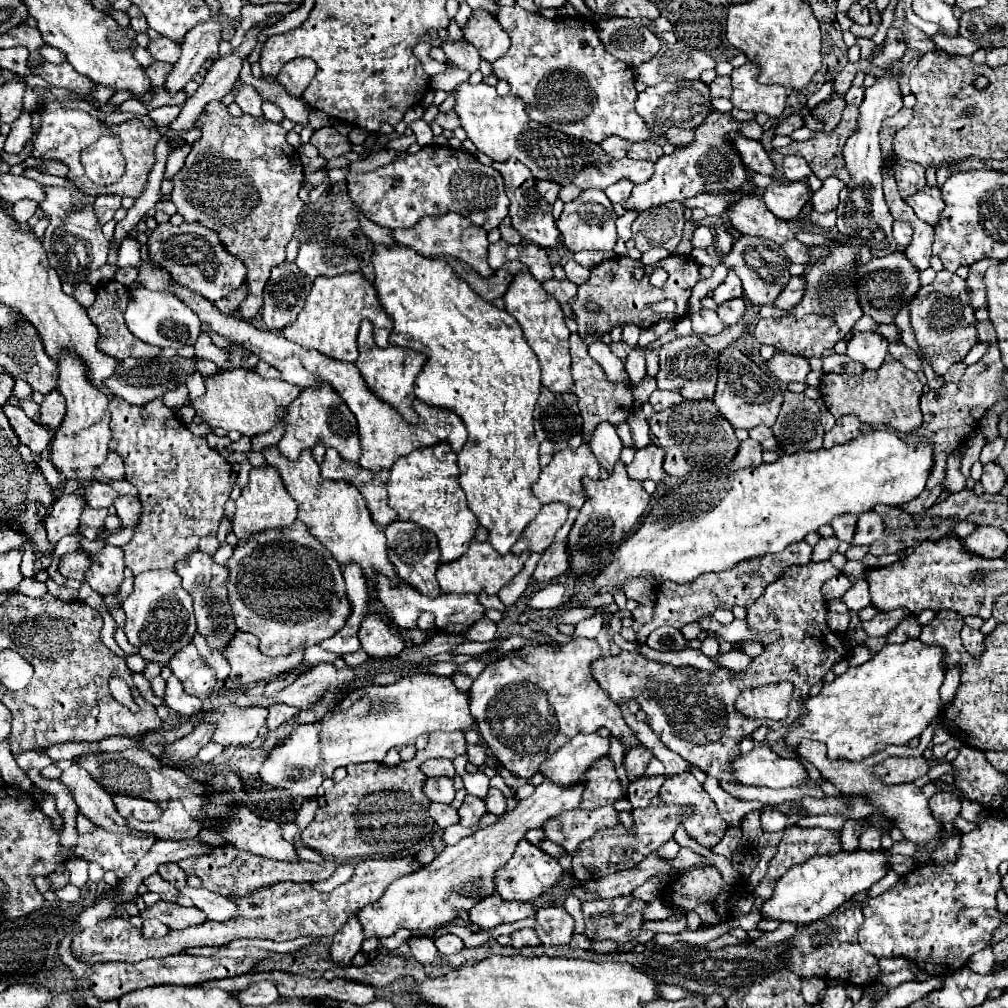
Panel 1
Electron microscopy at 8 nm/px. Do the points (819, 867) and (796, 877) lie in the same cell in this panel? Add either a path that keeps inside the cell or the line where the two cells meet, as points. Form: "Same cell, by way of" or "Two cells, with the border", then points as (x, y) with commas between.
Same cell, by way of (826, 874), (805, 884)

